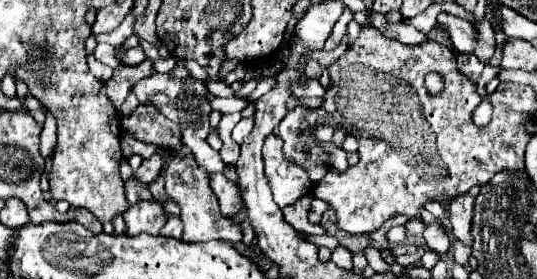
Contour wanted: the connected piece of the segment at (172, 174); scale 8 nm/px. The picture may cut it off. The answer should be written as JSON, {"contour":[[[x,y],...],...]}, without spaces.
{"contour":[[[193,154],[177,156],[165,166],[165,192],[171,200],[175,200],[181,208],[181,220],[185,224],[183,242],[209,242],[209,240],[225,240],[239,242],[243,238],[241,224],[225,220],[219,212],[217,198],[209,186],[209,172],[205,172],[193,158]]]}

